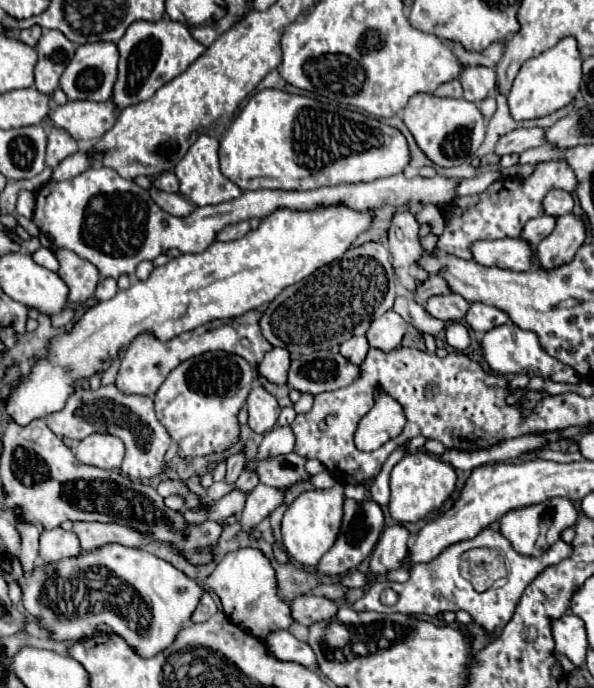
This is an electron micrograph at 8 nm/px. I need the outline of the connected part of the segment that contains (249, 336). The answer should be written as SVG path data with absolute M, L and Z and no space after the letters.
M249 311L241 317L233 317L233 319L223 319L213 323L213 329L207 331L207 327L197 329L193 333L185 333L179 335L167 343L155 339L153 335L139 335L125 351L123 359L121 359L121 367L117 373L117 381L115 387L119 387L119 391L127 393L127 395L147 395L153 397L155 391L159 389L159 385L165 381L165 377L185 359L207 353L207 351L227 351L227 353L235 353L241 355L243 359L247 359L253 367L257 367L263 359L263 355L271 349L271 345L267 343L267 339L261 335L259 329L259 313L257 311Z

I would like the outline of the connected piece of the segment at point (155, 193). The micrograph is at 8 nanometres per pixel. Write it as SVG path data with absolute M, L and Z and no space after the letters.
M151 187L149 193L151 193L153 201L155 201L161 209L165 209L167 213L171 213L171 215L175 215L175 217L187 217L187 215L191 215L191 211L193 211L193 205L191 205L189 201L185 201L179 193L163 193L163 191L155 189L155 187Z

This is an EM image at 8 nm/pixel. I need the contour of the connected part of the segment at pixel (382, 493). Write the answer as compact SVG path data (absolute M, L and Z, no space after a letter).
M401 445L399 449L395 449L395 451L389 455L389 459L385 461L381 473L377 475L375 483L373 483L371 489L369 489L371 497L373 497L381 507L387 507L387 503L389 503L389 473L391 473L393 465L395 465L403 455L405 455L405 445Z

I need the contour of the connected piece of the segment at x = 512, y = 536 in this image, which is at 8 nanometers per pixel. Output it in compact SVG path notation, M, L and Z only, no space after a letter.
M555 497L537 505L529 505L529 507L521 507L521 509L513 509L509 513L505 513L499 521L501 525L501 535L511 543L511 547L519 553L519 555L527 555L527 557L537 557L543 551L535 547L535 543L543 537L545 539L545 549L549 549L555 541L559 541L561 533L571 527L577 521L577 511L573 507L573 503L569 499L563 497Z

